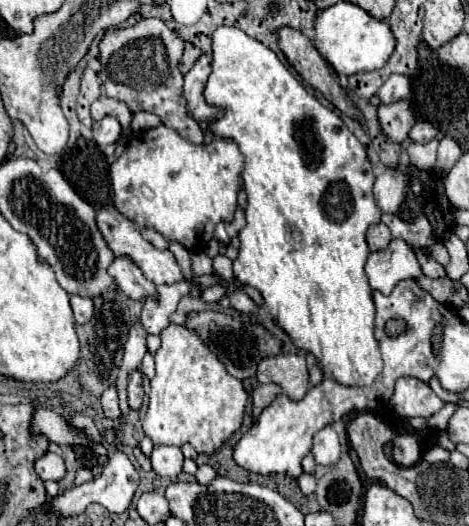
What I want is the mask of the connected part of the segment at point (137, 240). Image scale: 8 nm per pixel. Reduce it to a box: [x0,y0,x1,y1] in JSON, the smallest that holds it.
[97,208,185,284]

